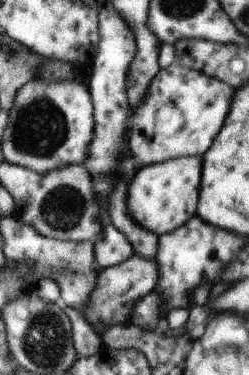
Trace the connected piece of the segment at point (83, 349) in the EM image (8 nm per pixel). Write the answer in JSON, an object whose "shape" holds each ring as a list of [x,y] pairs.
{"shape":[[[59,301],[56,303],[67,314],[71,320],[71,333],[73,339],[73,347],[77,354],[81,357],[90,357],[100,352],[100,338],[91,325],[86,321],[86,318],[80,315],[77,310],[74,310]]]}

